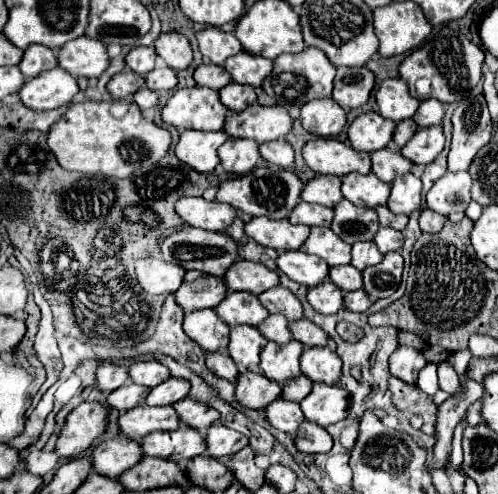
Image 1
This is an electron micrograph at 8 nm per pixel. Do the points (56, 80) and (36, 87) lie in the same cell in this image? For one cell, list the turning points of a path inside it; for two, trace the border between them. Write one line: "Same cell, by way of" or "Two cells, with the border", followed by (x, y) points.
Same cell, by way of (45, 80)

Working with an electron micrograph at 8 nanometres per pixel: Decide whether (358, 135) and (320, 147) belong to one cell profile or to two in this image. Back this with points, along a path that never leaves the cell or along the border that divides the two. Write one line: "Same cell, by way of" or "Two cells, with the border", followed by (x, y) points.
Two cells, with the border (347, 141), (355, 150), (370, 153)

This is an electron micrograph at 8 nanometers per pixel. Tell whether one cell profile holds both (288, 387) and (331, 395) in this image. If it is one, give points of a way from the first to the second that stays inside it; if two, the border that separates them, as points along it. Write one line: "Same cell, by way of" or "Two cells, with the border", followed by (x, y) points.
Two cells, with the border (299, 403), (303, 401), (303, 398), (305, 398), (305, 396), (307, 396), (309, 392), (311, 392), (314, 383)

